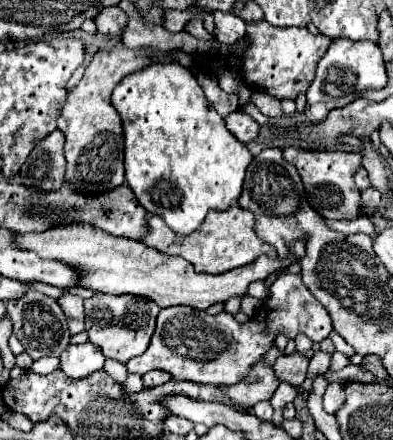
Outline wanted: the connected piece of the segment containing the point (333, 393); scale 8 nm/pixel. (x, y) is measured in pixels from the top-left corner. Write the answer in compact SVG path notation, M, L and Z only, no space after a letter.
M330 383L324 393L324 409L328 409L328 413L334 415L342 405L344 405L344 387L340 383Z

